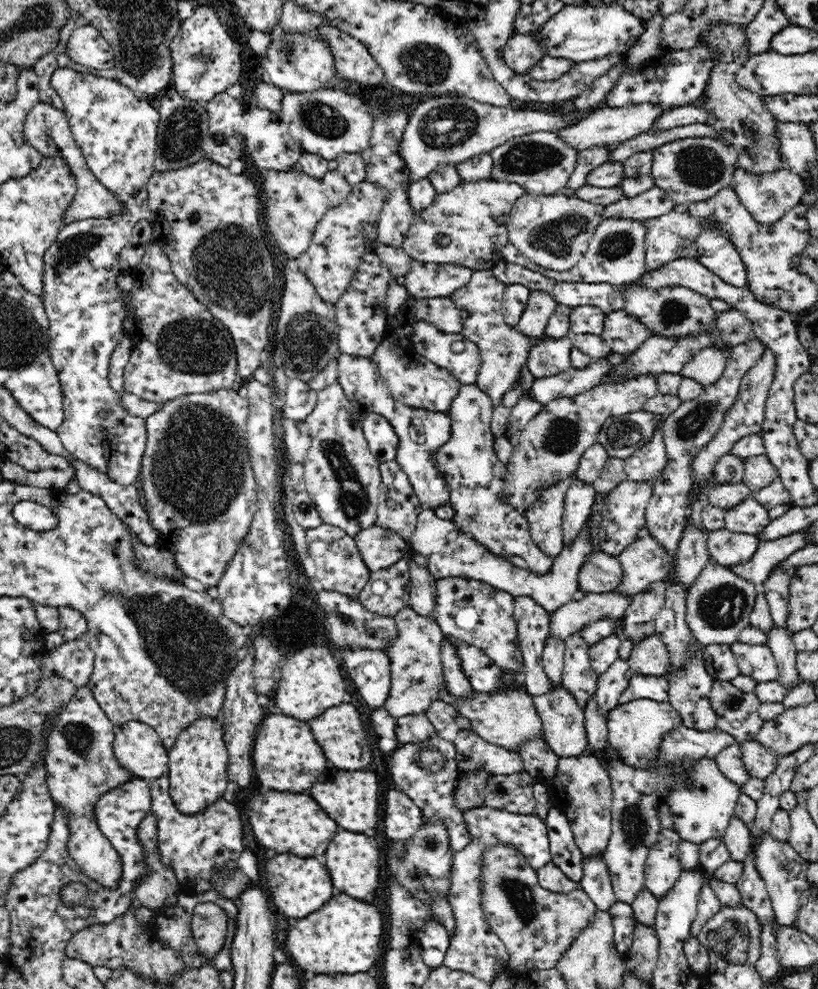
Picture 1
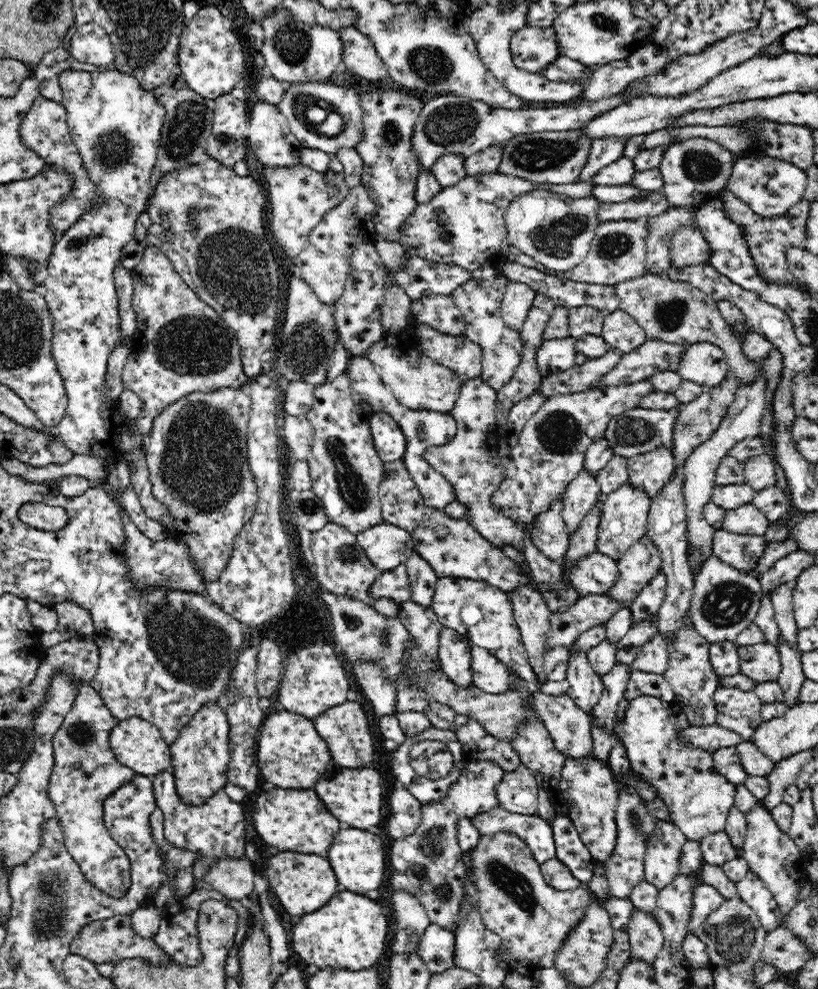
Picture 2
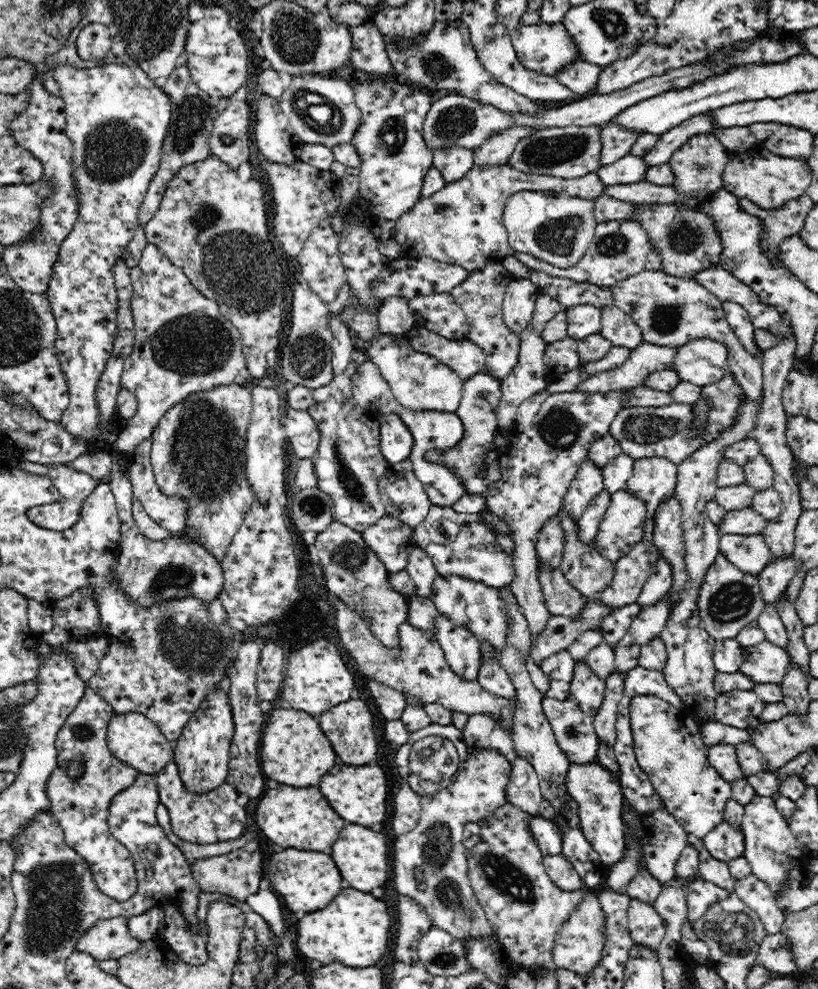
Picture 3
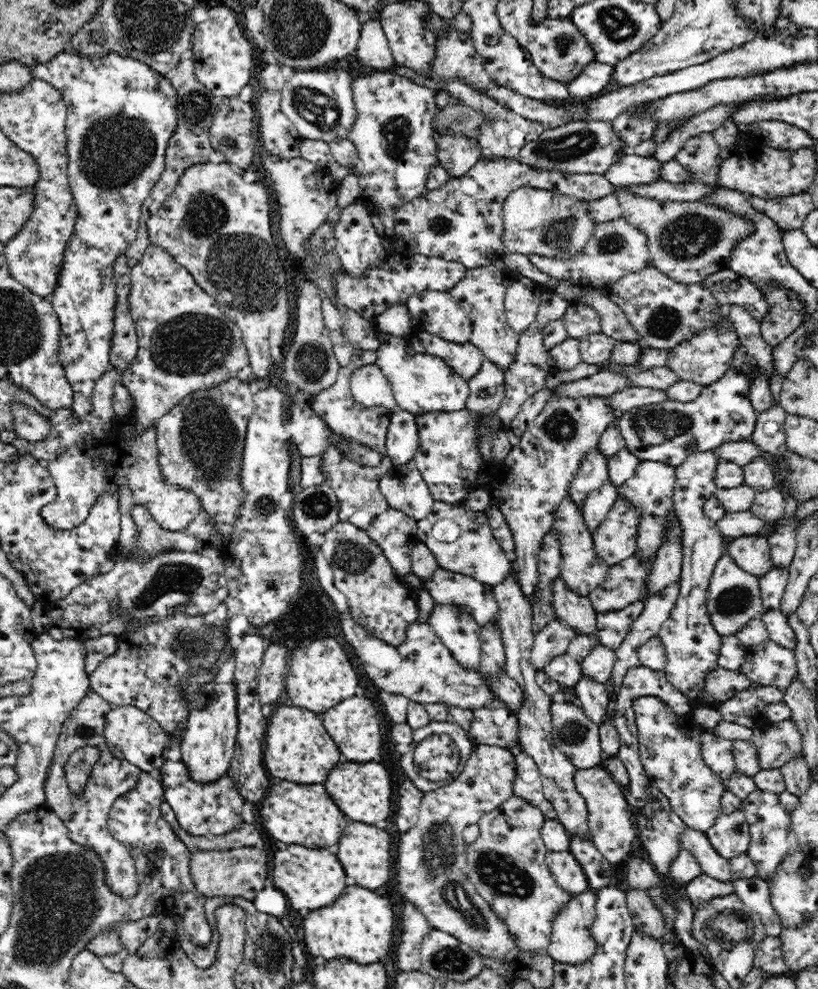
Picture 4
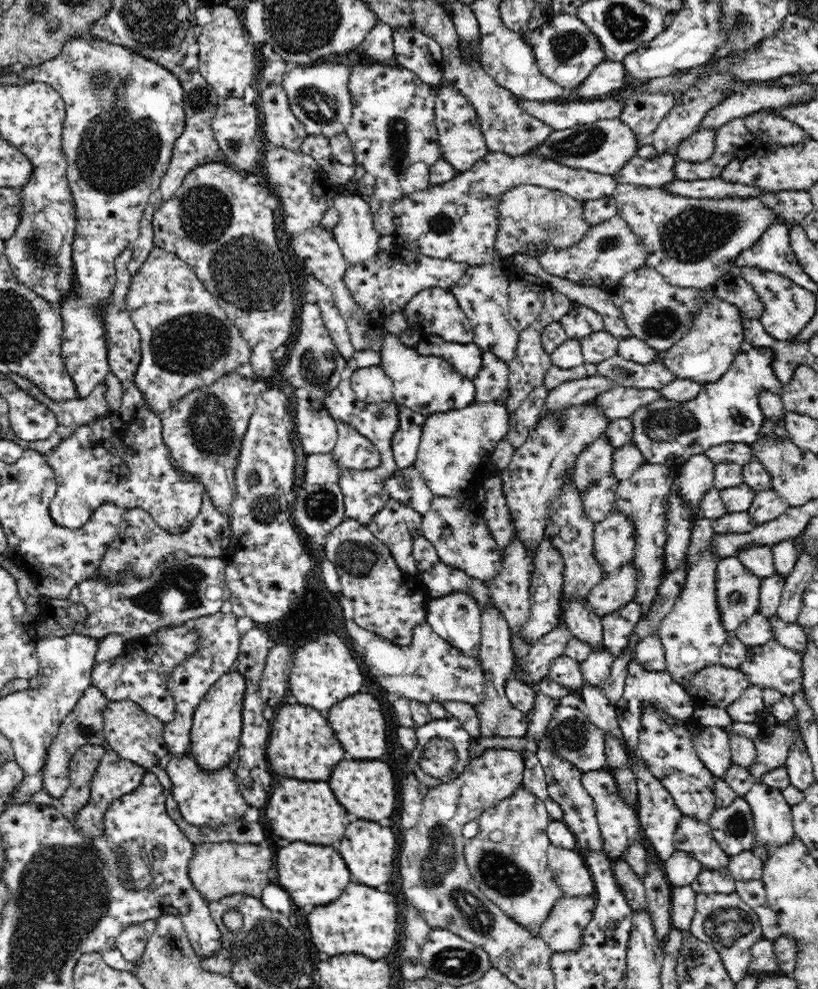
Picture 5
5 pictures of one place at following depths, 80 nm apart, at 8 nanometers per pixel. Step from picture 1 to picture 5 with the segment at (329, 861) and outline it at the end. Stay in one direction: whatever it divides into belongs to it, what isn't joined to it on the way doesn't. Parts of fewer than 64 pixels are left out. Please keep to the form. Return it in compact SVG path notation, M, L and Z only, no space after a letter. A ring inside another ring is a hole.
M362 818L352 819L346 828L344 838L338 848L341 856L346 860L354 884L366 884L370 887L378 887L390 880L394 860L397 860L398 844L396 836L390 827L384 827L376 821L364 820Z

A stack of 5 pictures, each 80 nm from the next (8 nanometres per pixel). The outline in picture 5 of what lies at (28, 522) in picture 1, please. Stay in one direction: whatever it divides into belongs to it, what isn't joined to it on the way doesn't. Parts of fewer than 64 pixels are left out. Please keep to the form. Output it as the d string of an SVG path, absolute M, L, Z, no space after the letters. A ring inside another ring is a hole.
M126 248L115 258L115 284L106 304L100 306L99 318L106 337L106 348L110 370L119 380L122 390L118 410L111 410L106 416L98 416L88 424L79 425L71 436L60 442L60 445L45 455L57 479L57 493L49 504L49 513L58 525L67 529L77 529L89 522L93 512L102 504L112 503L122 510L130 511L140 507L150 513L154 522L170 535L182 535L189 530L193 520L200 514L205 492L204 483L194 479L192 472L175 470L169 461L169 450L162 438L162 415L150 407L144 391L136 384L136 372L141 362L141 336L134 326L128 308L126 296L131 284L128 262L132 250Z

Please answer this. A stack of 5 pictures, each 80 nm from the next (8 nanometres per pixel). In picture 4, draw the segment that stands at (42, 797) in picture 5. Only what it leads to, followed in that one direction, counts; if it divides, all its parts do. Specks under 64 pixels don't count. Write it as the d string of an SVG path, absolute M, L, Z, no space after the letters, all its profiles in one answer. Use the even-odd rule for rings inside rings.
M84 746L69 756L64 767L65 778L74 795L79 795L86 788L86 782L98 756L99 751L95 746Z

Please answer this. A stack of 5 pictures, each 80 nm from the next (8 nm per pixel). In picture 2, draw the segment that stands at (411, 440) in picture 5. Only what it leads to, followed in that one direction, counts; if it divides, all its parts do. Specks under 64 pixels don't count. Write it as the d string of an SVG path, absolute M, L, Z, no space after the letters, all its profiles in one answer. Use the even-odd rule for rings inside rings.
M374 413L368 419L372 428L374 449L384 463L400 460L406 452L406 437L401 428L386 413Z

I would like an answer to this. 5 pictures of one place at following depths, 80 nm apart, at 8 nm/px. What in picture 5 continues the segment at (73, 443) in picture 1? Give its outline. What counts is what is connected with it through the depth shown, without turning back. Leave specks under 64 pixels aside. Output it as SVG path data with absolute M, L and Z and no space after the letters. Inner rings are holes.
M76 33L74 38L64 42L62 50L58 56L52 60L43 62L35 67L19 67L21 71L18 72L19 78L24 79L26 83L43 82L49 84L56 89L65 104L66 116L62 124L62 146L67 162L67 180L69 181L69 188L74 198L77 216L77 238L73 244L73 264L76 267L76 292L72 294L70 299L67 299L62 305L58 305L63 316L63 339L61 346L62 360L65 364L65 369L69 372L72 380L77 385L77 393L80 399L86 398L97 386L105 380L105 376L111 372L108 362L106 337L103 334L103 326L101 318L99 318L100 306L106 304L106 300L110 298L110 292L115 284L115 258L128 248L128 245L133 244L139 237L140 220L144 216L144 210L149 204L150 196L153 195L154 190L160 186L161 179L165 176L169 166L170 159L173 158L173 148L176 146L176 140L185 132L185 105L184 96L185 91L182 88L180 77L178 77L177 70L170 70L164 65L158 64L157 61L148 60L141 55L141 53L134 52L133 49L126 48L122 44L108 43L98 39L80 39L79 33Z

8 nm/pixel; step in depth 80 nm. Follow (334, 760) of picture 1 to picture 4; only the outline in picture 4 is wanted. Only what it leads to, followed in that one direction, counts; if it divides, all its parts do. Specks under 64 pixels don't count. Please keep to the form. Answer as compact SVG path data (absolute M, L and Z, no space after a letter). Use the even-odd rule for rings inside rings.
M352 696L335 704L322 714L326 731L333 737L343 760L368 762L380 759L382 752L382 722L376 706L364 696Z

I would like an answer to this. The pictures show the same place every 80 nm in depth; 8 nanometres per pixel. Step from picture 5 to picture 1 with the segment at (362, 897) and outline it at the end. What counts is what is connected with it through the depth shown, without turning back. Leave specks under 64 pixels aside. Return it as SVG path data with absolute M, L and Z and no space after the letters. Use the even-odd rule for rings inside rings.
M334 893L333 897L323 904L316 912L310 913L302 919L292 921L288 928L288 936L284 949L288 952L288 959L302 968L304 972L319 973L358 973L373 970L378 957L378 943L383 933L382 916L376 906L360 902L357 897L349 893Z

